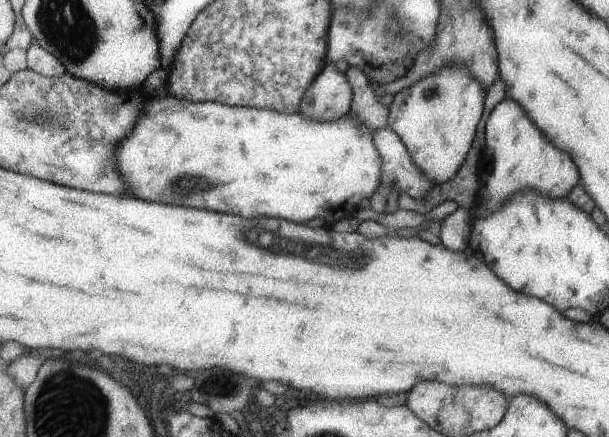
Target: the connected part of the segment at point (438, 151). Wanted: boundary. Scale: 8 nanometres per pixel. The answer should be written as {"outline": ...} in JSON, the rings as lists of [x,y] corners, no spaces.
{"outline":[[[449,63],[436,74],[421,78],[393,95],[387,127],[405,143],[413,163],[432,183],[450,180],[466,158],[474,138],[476,122],[482,116],[483,86],[462,66]]]}

